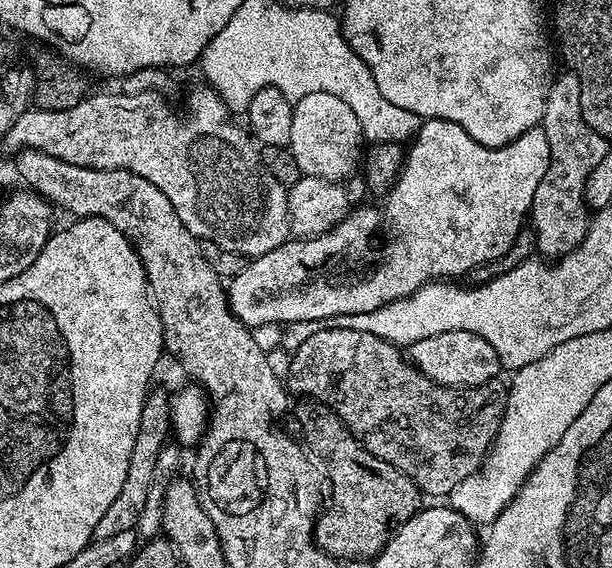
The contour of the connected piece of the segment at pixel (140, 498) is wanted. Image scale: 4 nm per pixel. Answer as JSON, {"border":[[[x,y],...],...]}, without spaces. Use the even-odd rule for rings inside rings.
{"border":[[[157,387],[151,388],[144,399],[144,407],[140,411],[140,427],[136,431],[136,443],[132,443],[132,456],[128,458],[128,475],[124,475],[124,484],[120,487],[120,495],[108,506],[108,511],[96,523],[94,540],[112,539],[112,535],[120,535],[120,531],[134,529],[138,524],[138,516],[144,511],[148,501],[148,491],[156,483],[158,460],[162,446],[167,444],[171,436],[170,396]]]}

